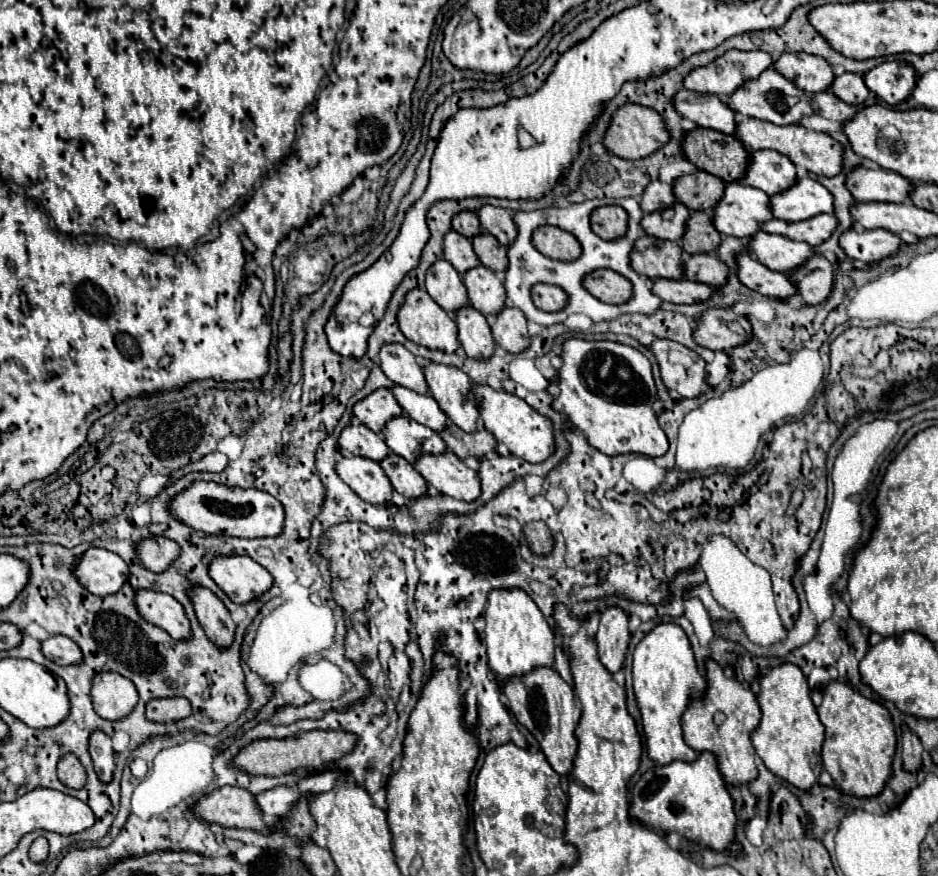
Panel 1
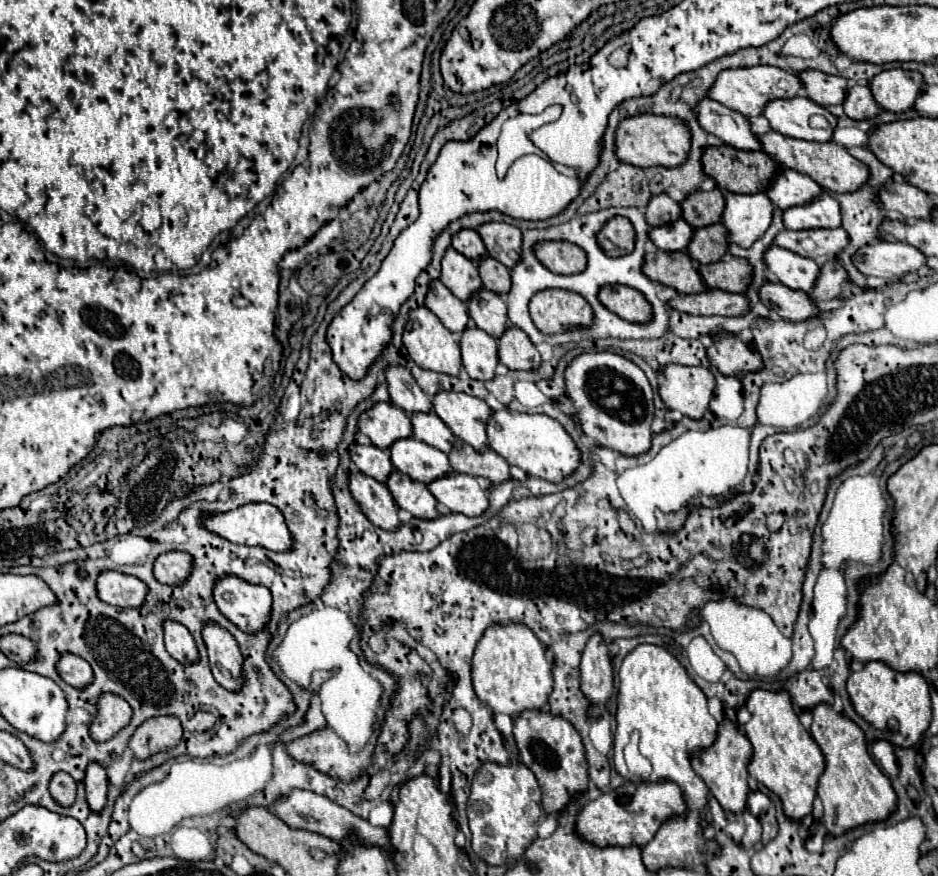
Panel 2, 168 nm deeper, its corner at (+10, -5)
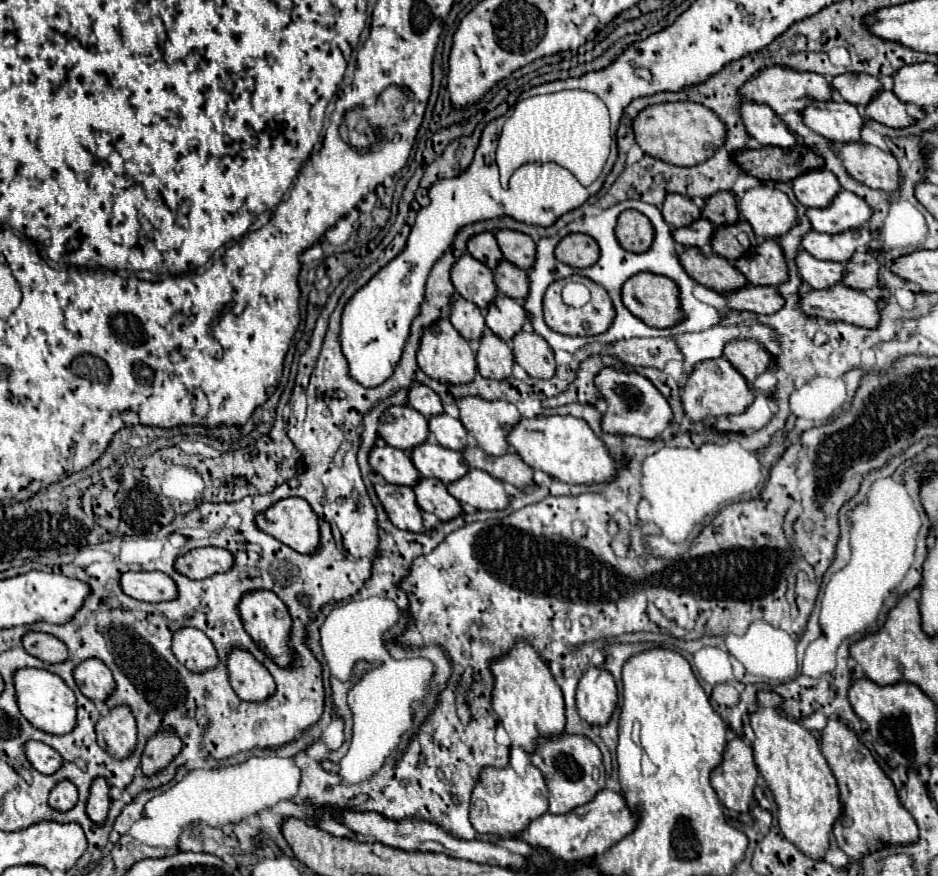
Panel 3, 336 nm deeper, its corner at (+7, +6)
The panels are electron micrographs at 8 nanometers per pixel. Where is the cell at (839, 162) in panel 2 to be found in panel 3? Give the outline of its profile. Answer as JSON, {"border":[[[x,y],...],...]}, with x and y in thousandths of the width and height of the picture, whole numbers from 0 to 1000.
{"border":[[[922,163],[888,168],[909,204],[929,216],[941,216],[943,220],[954,220],[958,216],[958,188],[950,175]]]}

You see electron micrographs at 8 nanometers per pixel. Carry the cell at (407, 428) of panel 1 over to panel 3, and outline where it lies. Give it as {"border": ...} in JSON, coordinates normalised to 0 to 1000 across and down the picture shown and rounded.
{"border":[[[462,503],[442,510],[436,522],[451,545],[464,545],[474,554],[491,547],[500,538],[494,517],[474,513]]]}

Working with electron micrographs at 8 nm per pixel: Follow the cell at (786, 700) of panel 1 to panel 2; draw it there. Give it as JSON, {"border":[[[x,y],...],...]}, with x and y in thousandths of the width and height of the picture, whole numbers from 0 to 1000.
{"border":[[[804,788],[795,801],[802,820],[793,826],[795,840],[802,847],[802,865],[797,870],[797,884],[827,904],[836,918],[840,934],[853,936],[866,927],[866,913],[870,909],[870,895],[878,879],[878,863],[864,836],[853,826],[846,813],[842,792],[838,788]]]}

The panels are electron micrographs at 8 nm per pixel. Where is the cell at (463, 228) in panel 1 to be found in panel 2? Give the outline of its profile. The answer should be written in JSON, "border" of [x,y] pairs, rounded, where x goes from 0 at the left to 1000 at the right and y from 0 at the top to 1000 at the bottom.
{"border":[[[493,260],[482,269],[482,283],[501,297],[510,297],[512,292],[518,290],[514,272],[510,269],[507,263],[501,263],[501,260]]]}

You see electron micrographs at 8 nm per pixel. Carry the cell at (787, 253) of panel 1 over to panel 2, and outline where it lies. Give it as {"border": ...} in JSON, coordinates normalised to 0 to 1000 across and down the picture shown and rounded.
{"border":[[[821,281],[814,288],[814,301],[836,326],[857,333],[866,331],[874,311],[874,304],[868,297],[859,297],[859,292],[851,292],[832,281]]]}

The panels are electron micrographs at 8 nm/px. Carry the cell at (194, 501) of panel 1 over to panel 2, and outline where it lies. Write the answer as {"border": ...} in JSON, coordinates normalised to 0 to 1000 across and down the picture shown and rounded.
{"border":[[[284,573],[260,575],[260,578],[256,578],[252,582],[243,582],[243,584],[226,584],[226,587],[215,589],[213,596],[220,605],[224,605],[245,619],[252,619],[252,621],[279,623],[279,626],[286,626],[292,630],[303,630],[303,628],[309,628],[309,623],[311,623],[311,614],[305,603],[303,589],[299,587],[299,582],[294,578],[284,575]]]}

